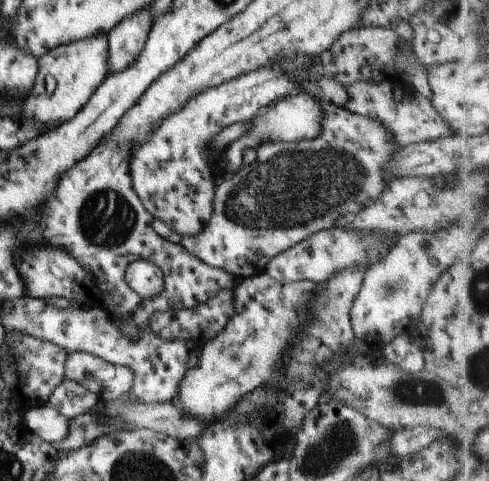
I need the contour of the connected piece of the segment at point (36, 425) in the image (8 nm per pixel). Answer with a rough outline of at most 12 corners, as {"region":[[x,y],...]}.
{"region":[[50,404],[29,407],[21,424],[56,446],[68,421]]}

